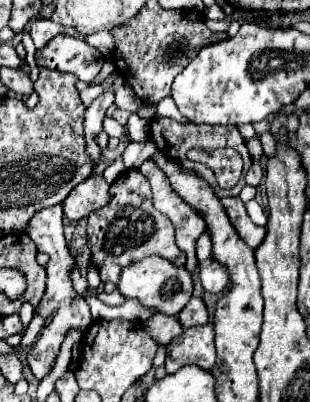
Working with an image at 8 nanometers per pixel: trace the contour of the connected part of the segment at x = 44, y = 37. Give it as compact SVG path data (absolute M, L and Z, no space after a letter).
M36 18L30 22L30 36L36 44L36 48L42 48L48 40L52 40L56 34L68 34L79 40L84 40L85 35L82 35L77 30L68 26L60 26L56 22L52 22L50 18Z

